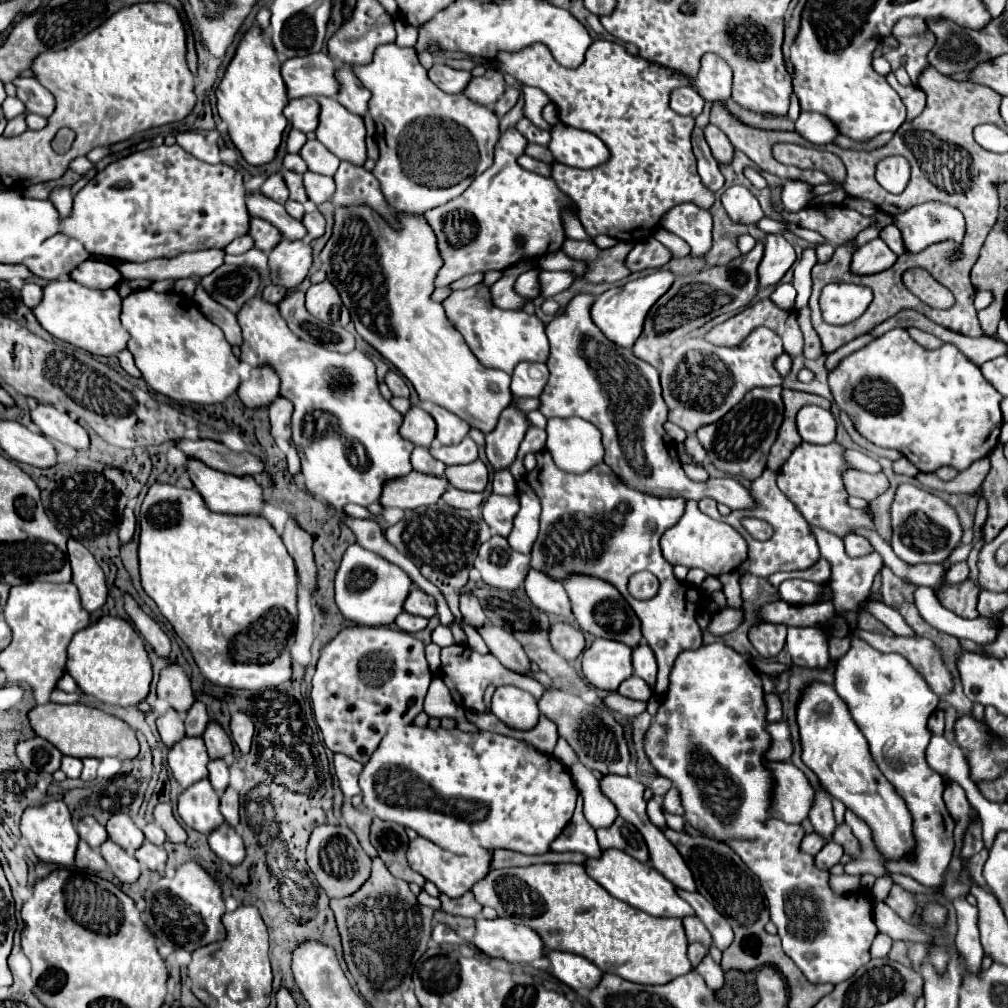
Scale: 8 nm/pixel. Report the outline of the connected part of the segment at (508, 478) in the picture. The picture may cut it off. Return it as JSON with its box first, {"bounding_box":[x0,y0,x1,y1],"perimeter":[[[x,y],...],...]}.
{"bounding_box":[492,470,518,496],"perimeter":[[[510,470],[496,472],[494,480],[492,480],[492,486],[494,486],[494,494],[500,494],[500,496],[518,496],[518,486],[516,486],[516,480],[510,474]]]}

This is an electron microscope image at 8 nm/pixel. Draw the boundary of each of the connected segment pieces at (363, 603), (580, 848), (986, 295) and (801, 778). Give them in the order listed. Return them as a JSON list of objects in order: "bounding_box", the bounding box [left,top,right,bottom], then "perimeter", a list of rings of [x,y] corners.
[{"bounding_box":[336,544,412,626],"perimeter":[[[352,544],[344,552],[342,564],[336,572],[336,604],[344,618],[354,624],[386,626],[392,624],[402,612],[404,600],[410,594],[410,586],[412,580],[402,568],[390,564],[370,550],[364,550],[360,544]]]},{"bounding_box":[552,795,600,856],"perimeter":[[[581,795],[577,798],[576,812],[570,820],[570,824],[564,828],[562,836],[558,836],[558,840],[554,840],[552,844],[552,850],[574,850],[574,852],[582,852],[584,856],[600,856],[600,848],[598,848],[598,842],[596,842],[596,832],[594,828],[588,824],[588,820],[584,818],[583,812],[583,798]]]},{"bounding_box":[974,290,993,311],"perimeter":[[[979,290],[975,294],[974,306],[977,311],[985,309],[993,301],[993,295],[990,291]]]},{"bounding_box":[766,760,812,824],"perimeter":[[[766,760],[766,768],[772,772],[774,778],[768,814],[788,824],[800,824],[804,818],[808,818],[808,810],[812,808],[812,784],[792,762]]]}]

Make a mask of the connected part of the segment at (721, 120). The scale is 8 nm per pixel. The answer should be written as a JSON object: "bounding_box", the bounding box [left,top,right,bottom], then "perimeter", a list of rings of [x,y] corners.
{"bounding_box":[710,102,830,186],"perimeter":[[[714,102],[714,104],[712,104],[710,122],[712,122],[714,126],[718,126],[722,132],[726,132],[726,134],[730,136],[732,144],[734,144],[738,150],[742,150],[760,170],[770,172],[770,174],[776,174],[776,176],[780,176],[782,180],[794,180],[794,178],[796,178],[796,180],[810,180],[814,186],[818,186],[818,184],[828,184],[828,182],[830,182],[830,176],[826,176],[824,172],[806,170],[796,166],[784,166],[784,164],[780,164],[780,162],[774,160],[774,156],[772,156],[772,144],[776,144],[776,142],[794,142],[794,144],[800,144],[800,146],[806,146],[806,148],[816,146],[816,144],[808,142],[806,138],[802,138],[796,130],[794,130],[794,132],[778,132],[778,130],[762,130],[762,128],[748,126],[748,124],[740,122],[736,116],[732,116],[732,114],[724,108],[724,102]]]}

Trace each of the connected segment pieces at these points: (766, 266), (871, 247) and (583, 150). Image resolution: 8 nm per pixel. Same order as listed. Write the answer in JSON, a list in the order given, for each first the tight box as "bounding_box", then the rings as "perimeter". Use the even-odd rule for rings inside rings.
[{"bounding_box":[758,234,794,288],"perimeter":[[[768,234],[764,242],[764,258],[758,266],[758,286],[766,288],[776,284],[794,264],[794,260],[794,248],[786,238],[782,234]]]},{"bounding_box":[852,238,896,274],"perimeter":[[[876,238],[876,244],[864,244],[856,250],[852,260],[854,274],[876,274],[890,268],[896,262],[896,254],[886,246],[882,238]]]},{"bounding_box":[548,122,608,168],"perimeter":[[[558,122],[552,130],[548,145],[556,162],[578,168],[592,168],[608,160],[608,148],[592,132],[570,128]]]}]

